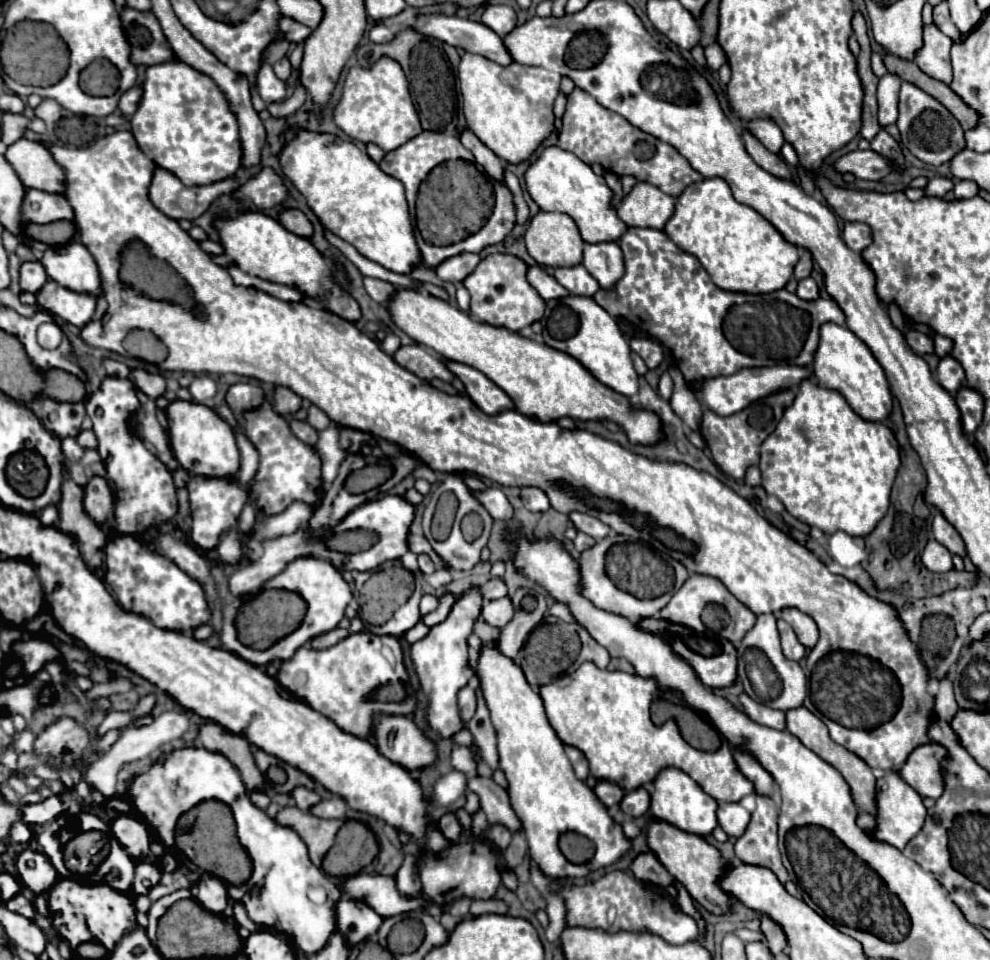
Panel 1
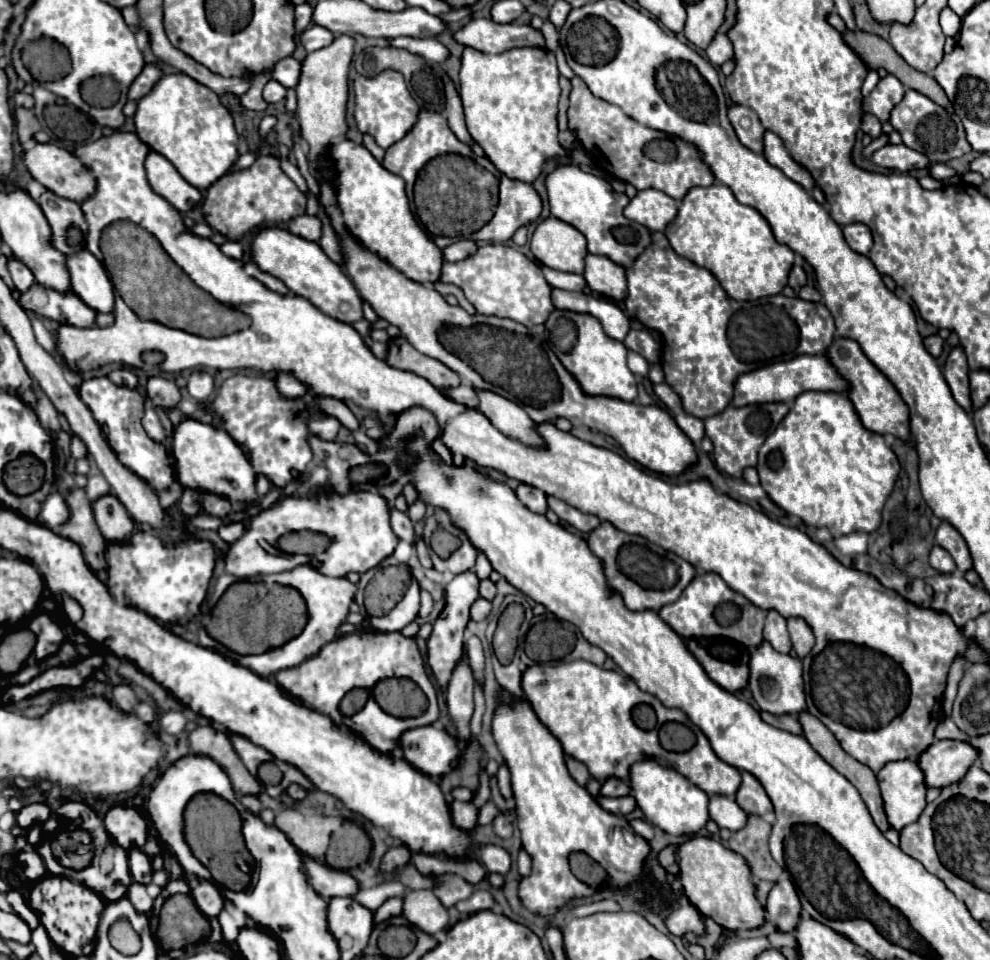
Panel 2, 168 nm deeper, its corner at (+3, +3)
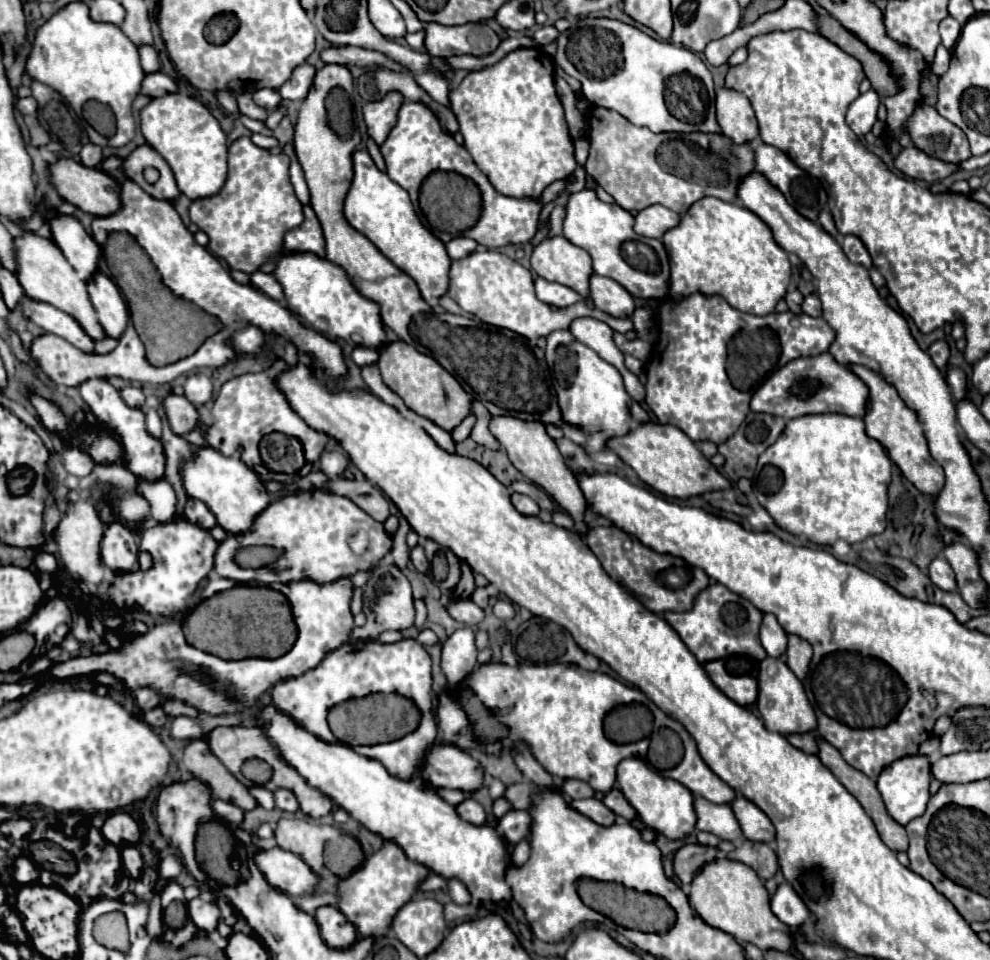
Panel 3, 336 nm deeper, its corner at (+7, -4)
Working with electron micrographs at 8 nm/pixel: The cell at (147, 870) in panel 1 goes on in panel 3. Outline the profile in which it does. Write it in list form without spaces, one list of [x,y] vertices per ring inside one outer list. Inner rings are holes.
[[[123,847],[121,849],[121,855],[123,855],[123,863],[125,863],[129,875],[133,879],[139,879],[141,871],[143,871],[143,859],[141,859],[139,851],[135,847]]]

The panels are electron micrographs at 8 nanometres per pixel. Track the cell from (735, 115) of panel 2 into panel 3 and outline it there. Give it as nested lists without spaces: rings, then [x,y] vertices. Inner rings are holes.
[[[731,89],[717,91],[717,123],[723,135],[727,135],[735,145],[751,143],[759,137],[759,127],[749,99],[743,93]]]

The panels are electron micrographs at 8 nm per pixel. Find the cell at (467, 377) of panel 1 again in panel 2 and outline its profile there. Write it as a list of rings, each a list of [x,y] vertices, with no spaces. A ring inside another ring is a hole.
[[[479,390],[477,394],[481,402],[479,410],[489,418],[495,428],[525,446],[543,448],[543,438],[539,436],[539,432],[535,432],[537,424],[527,416],[527,412],[523,412],[523,408],[519,408],[519,404],[487,390]]]

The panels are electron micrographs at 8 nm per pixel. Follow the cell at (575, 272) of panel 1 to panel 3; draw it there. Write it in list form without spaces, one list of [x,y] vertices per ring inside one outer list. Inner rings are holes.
[[[541,277],[535,279],[535,293],[543,303],[555,305],[555,307],[569,307],[569,305],[575,305],[577,301],[583,301],[583,297],[571,287],[565,287],[561,283],[551,283]]]

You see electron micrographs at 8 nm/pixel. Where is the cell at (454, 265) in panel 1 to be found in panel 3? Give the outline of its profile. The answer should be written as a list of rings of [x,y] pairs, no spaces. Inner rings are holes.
[[[455,237],[453,241],[447,243],[447,253],[449,257],[455,261],[455,259],[463,259],[467,255],[471,255],[475,251],[477,243],[473,239],[467,239],[467,237]]]

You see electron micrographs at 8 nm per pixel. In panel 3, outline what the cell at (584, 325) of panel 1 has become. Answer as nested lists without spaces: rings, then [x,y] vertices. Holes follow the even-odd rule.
[[[567,329],[547,335],[545,359],[555,375],[555,391],[559,397],[563,419],[585,433],[589,451],[605,449],[605,441],[611,435],[625,435],[631,429],[631,397],[625,391],[621,373],[611,363],[603,361],[593,349],[577,341]]]

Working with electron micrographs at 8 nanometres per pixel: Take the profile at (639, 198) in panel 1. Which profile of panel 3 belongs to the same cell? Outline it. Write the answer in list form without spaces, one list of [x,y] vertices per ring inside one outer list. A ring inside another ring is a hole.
[[[649,205],[635,215],[635,233],[643,237],[661,239],[679,223],[679,215],[663,205]]]

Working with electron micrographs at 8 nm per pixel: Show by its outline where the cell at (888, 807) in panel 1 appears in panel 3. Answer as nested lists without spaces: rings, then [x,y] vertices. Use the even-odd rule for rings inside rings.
[[[913,755],[913,757],[903,757],[897,759],[895,763],[891,763],[891,767],[885,767],[877,779],[877,789],[883,797],[883,803],[887,807],[887,813],[899,823],[899,825],[907,825],[911,819],[923,815],[927,801],[929,801],[929,781],[931,781],[931,773],[929,773],[929,765],[931,759],[925,755]]]

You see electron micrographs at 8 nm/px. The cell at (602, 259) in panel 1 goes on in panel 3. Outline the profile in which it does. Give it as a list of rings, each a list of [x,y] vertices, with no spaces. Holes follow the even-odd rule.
[[[597,273],[591,275],[589,297],[593,299],[597,309],[601,309],[603,313],[609,313],[613,317],[631,317],[635,311],[631,293],[625,287],[621,287],[617,281],[597,275]]]

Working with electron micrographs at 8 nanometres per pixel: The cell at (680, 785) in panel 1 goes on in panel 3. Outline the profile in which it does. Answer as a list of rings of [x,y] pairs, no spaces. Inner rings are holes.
[[[623,759],[617,767],[617,783],[625,799],[633,805],[639,819],[653,831],[665,835],[669,841],[687,839],[697,825],[697,815],[693,807],[693,795],[675,779],[665,779],[657,775],[641,759]]]

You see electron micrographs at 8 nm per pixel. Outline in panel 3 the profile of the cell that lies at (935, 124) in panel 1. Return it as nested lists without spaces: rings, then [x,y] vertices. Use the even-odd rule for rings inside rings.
[[[917,105],[905,119],[901,133],[909,133],[917,149],[945,163],[959,163],[971,157],[965,133],[931,105]]]

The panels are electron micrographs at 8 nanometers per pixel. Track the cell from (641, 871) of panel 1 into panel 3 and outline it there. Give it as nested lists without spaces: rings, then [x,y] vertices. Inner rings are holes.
[[[683,845],[675,857],[673,857],[673,871],[681,879],[681,883],[687,887],[699,867],[715,859],[715,847],[703,847],[703,845]]]

